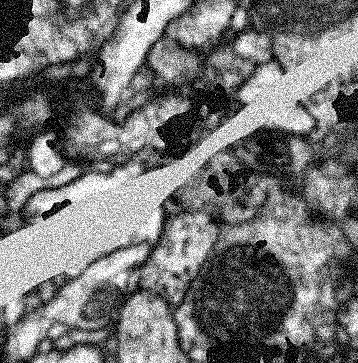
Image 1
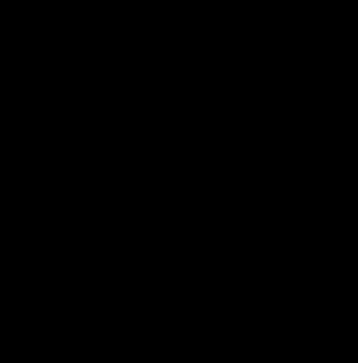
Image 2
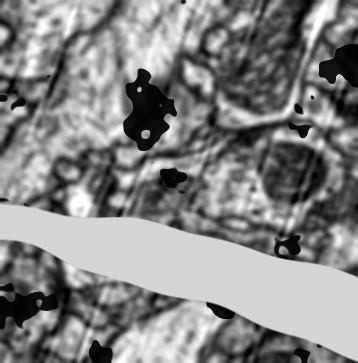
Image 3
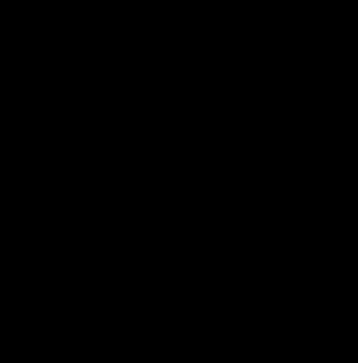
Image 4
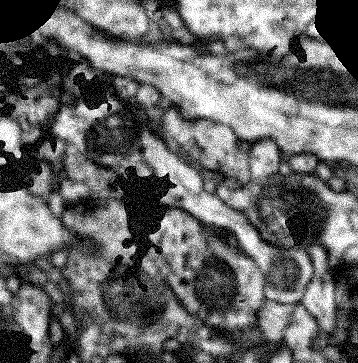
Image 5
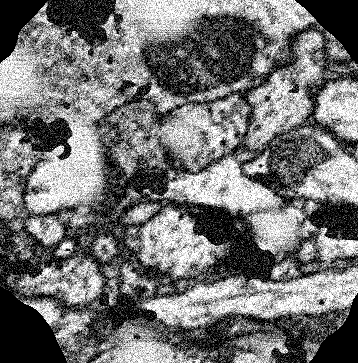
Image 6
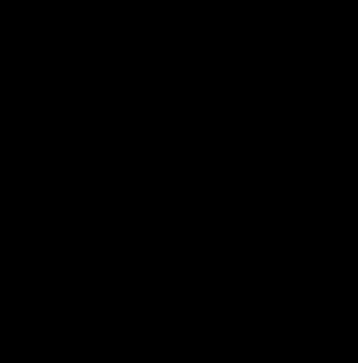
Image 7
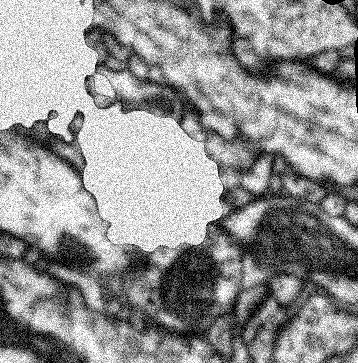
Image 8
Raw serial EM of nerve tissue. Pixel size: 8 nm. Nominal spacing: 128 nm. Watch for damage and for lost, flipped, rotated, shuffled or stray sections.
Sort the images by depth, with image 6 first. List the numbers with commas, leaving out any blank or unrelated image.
6, 1, 5, 3, 8

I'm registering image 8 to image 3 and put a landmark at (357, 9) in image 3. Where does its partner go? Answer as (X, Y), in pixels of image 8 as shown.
(357, 322)

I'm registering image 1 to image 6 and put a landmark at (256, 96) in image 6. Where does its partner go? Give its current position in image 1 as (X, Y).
(165, 302)

